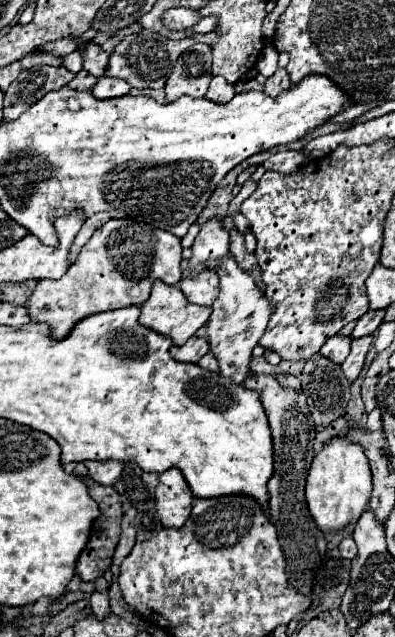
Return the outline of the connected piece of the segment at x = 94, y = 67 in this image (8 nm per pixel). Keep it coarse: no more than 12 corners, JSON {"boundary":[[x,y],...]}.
{"boundary":[[80,41],[84,69],[102,77],[108,53],[94,41]]}

